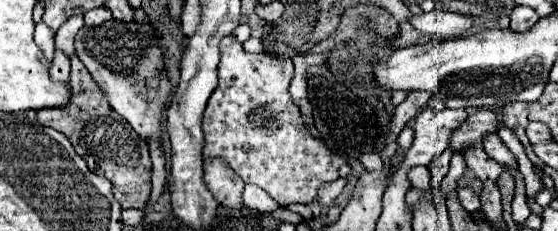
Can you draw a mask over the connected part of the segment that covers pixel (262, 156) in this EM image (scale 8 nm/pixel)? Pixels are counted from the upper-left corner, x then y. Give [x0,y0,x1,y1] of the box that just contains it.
[202,35,348,207]

